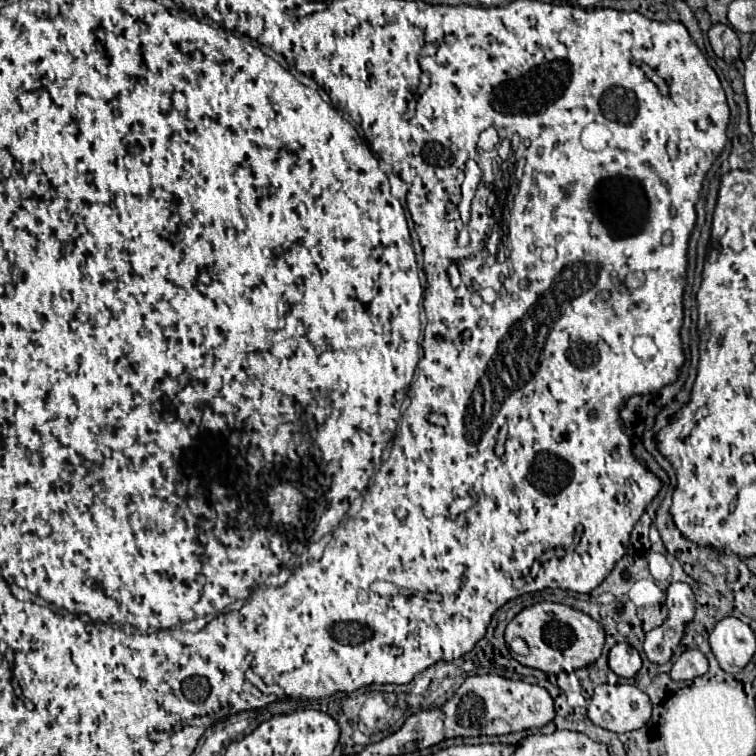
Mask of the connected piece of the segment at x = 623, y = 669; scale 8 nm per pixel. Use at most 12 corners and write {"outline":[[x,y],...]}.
{"outline":[[627,642],[609,650],[609,668],[631,678],[641,668],[641,656]]}

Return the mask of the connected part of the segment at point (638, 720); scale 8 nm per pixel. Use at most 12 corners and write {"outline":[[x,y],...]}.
{"outline":[[601,684],[587,712],[625,734],[647,724],[651,700],[631,684]]}

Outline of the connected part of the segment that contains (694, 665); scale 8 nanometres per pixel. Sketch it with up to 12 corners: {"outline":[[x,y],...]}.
{"outline":[[685,650],[673,664],[673,680],[691,680],[707,672],[699,650]]}

